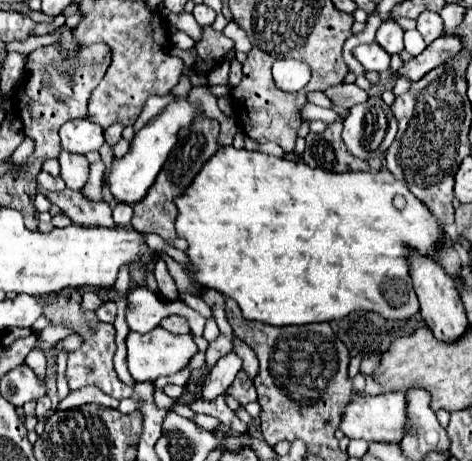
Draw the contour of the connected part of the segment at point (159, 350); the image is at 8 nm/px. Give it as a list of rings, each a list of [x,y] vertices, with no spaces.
[[[162,326],[140,334],[140,332],[130,332],[126,338],[126,346],[128,346],[128,354],[126,354],[126,364],[128,370],[132,374],[132,378],[136,382],[146,382],[146,380],[156,380],[160,376],[172,376],[178,370],[182,370],[188,360],[196,354],[196,344],[194,344],[194,336],[192,334],[184,334],[184,336],[176,336],[170,334],[168,330],[164,330]]]

